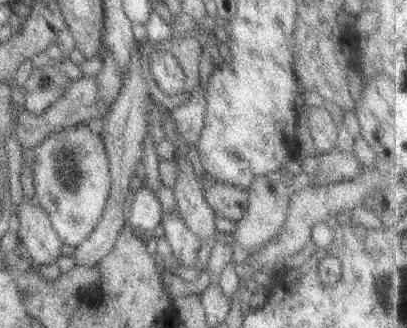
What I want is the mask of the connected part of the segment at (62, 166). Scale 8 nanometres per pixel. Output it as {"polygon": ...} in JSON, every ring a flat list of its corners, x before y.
{"polygon":[[87,125,65,128,56,134,49,134,40,144,31,148,35,163,32,168,33,198,44,211,52,231,56,233,60,245,76,247,85,240,98,223,110,192,110,178,106,151,97,132,90,131]]}

